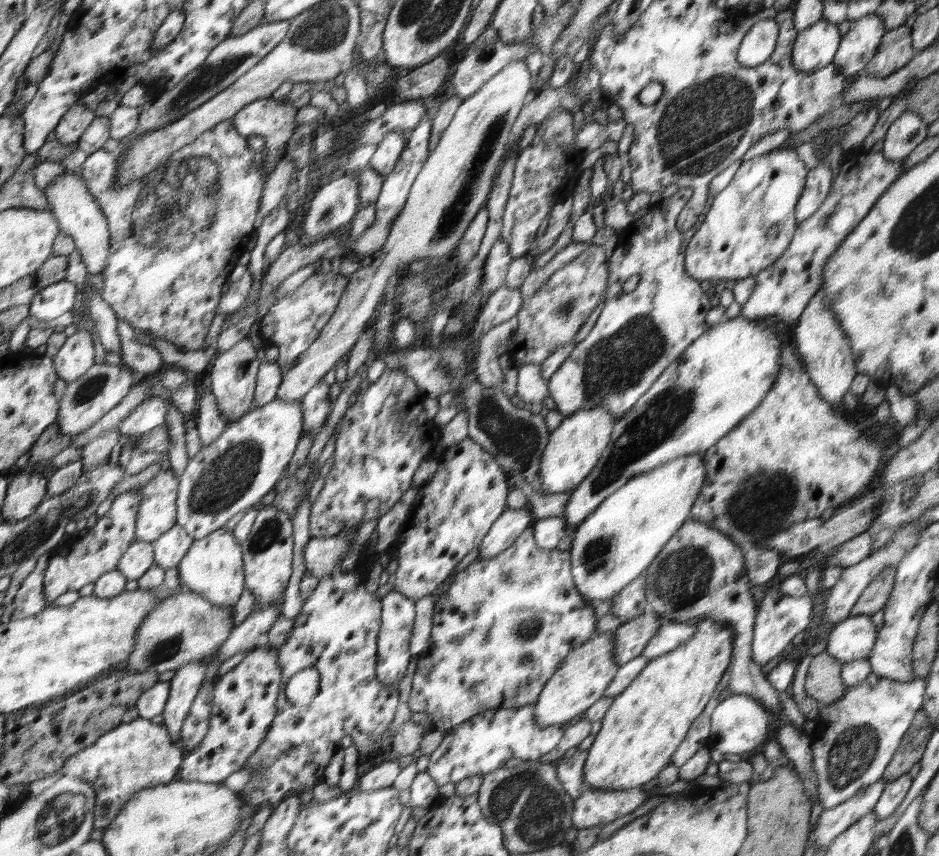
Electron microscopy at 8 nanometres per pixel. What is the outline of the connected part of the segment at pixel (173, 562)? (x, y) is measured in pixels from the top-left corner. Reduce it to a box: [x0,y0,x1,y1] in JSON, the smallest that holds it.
[155,523,197,570]

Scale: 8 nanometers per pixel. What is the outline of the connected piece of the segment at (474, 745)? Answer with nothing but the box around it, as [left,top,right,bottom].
[427,703,569,787]

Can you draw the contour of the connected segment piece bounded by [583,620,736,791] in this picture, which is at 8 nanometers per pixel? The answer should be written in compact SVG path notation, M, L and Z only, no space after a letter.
M703 620L697 624L696 634L686 643L682 643L681 647L648 662L646 669L642 670L628 688L614 697L613 703L602 718L601 730L588 749L583 768L586 786L602 791L622 791L646 786L646 782L652 782L652 778L662 772L664 766L670 762L694 720L706 708L716 686L721 686L722 674L733 662L734 640L736 632L729 628L729 624Z

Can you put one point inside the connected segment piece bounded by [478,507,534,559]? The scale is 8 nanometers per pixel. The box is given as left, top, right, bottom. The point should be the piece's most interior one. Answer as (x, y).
(512, 523)

